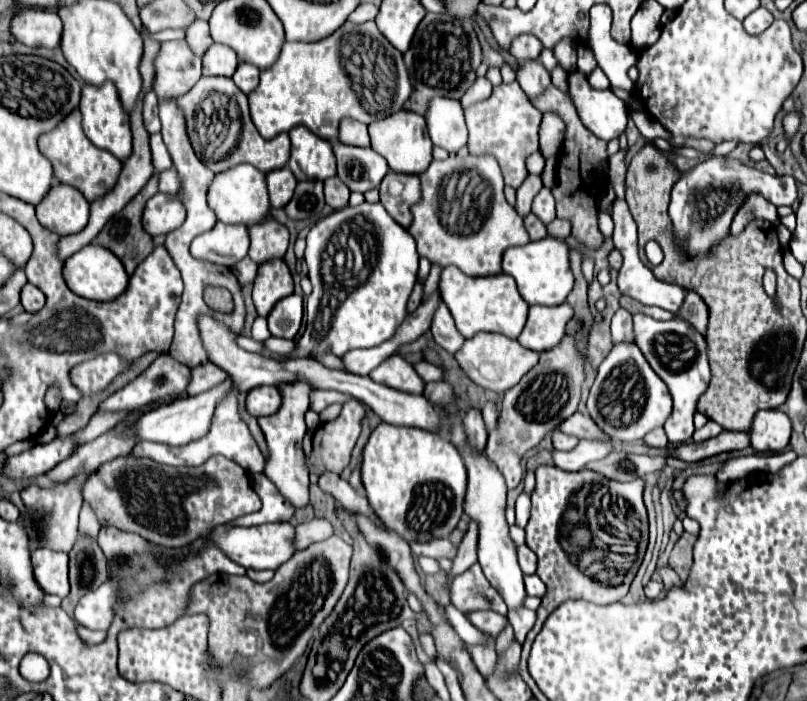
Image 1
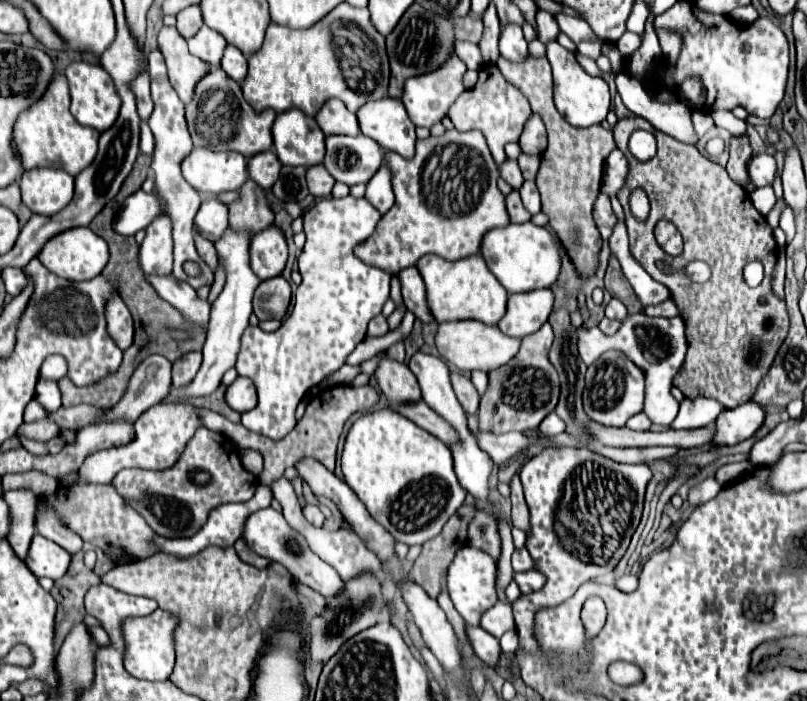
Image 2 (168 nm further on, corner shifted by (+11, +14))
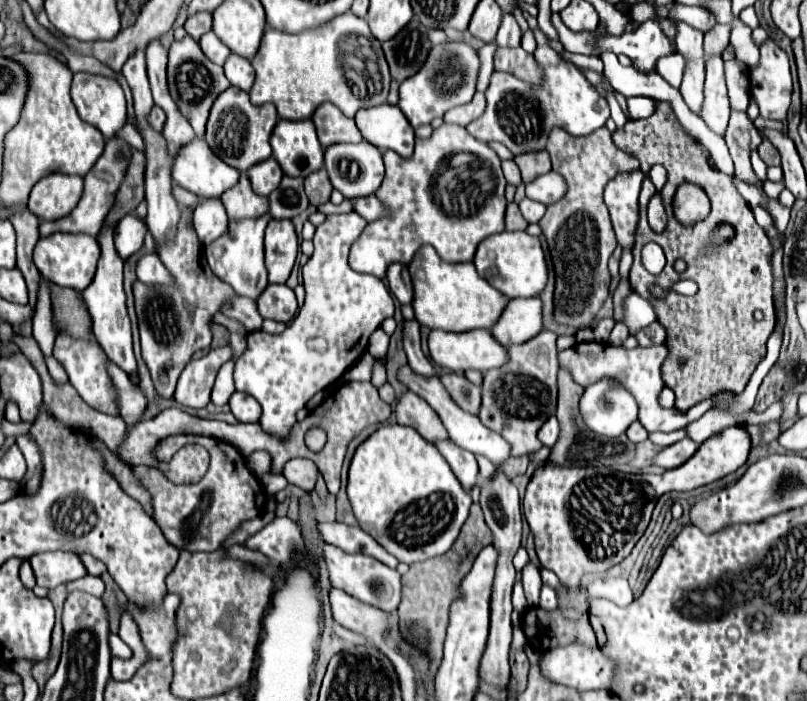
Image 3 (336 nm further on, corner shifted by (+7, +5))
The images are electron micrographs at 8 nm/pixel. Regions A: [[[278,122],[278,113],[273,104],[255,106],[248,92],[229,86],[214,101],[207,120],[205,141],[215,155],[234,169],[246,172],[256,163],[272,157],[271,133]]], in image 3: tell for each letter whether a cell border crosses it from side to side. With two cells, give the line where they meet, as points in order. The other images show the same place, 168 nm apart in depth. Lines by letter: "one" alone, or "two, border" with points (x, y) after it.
A: one

